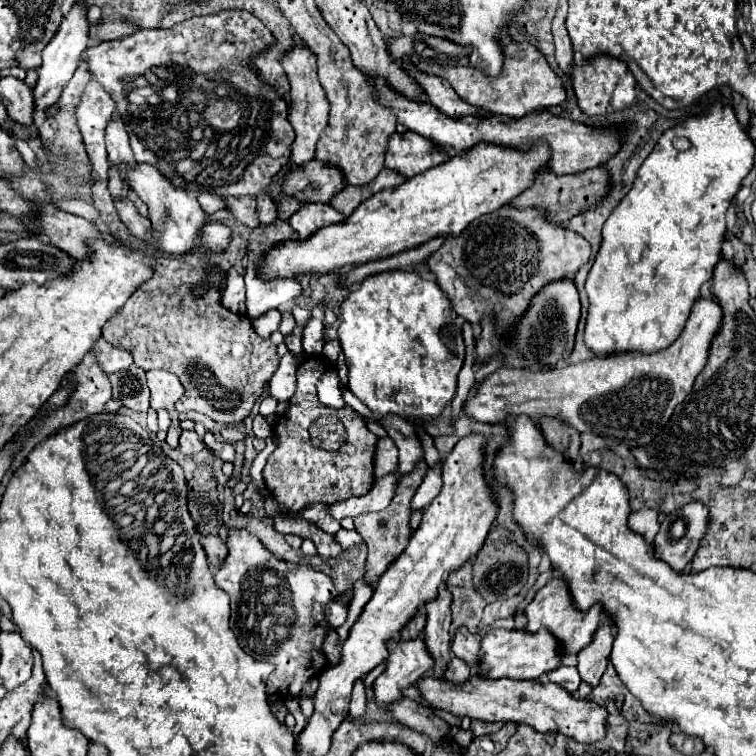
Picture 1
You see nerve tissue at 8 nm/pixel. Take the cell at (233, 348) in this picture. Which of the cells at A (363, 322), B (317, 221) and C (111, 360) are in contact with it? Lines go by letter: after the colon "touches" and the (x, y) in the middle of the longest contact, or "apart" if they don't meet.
A: apart
B: apart
C: touches (125, 350)

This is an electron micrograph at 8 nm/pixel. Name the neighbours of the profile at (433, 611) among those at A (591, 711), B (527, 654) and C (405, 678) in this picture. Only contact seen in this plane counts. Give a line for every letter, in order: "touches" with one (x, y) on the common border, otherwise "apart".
A: touches (436, 676)
B: apart
C: touches (429, 652)

